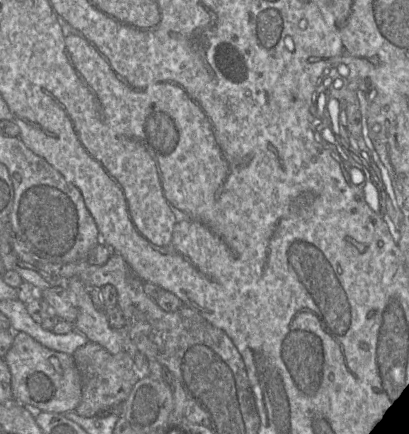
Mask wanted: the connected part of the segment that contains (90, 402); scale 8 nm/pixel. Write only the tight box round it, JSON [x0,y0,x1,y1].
[72,341,143,417]

